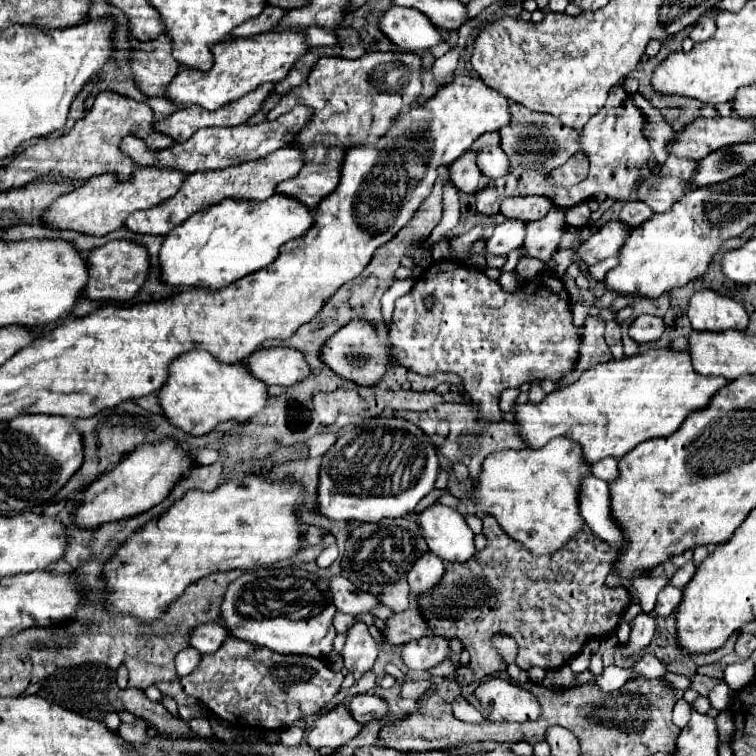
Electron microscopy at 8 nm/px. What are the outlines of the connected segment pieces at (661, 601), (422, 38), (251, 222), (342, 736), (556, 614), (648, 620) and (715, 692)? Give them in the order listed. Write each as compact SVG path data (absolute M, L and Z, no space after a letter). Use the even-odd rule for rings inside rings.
M667 585L661 593L659 593L659 597L657 597L657 605L655 605L655 613L657 615L671 615L675 609L677 609L677 605L681 603L681 599L683 599L683 591L681 589L677 589L677 587L673 587L673 585Z
M393 5L381 17L379 25L381 31L405 51L423 51L443 43L439 27L433 21L427 21L417 9Z
M283 193L257 203L227 199L219 205L209 205L167 235L159 253L161 279L175 287L223 289L231 281L267 267L275 261L283 243L303 237L313 223L313 211Z
M337 705L315 721L313 729L307 735L307 743L323 753L335 753L339 747L345 747L345 743L355 739L359 733L361 725L355 723L351 711L345 705Z
M483 517L483 533L487 537L487 547L483 551L479 551L467 563L449 563L439 585L433 591L417 597L417 605L427 617L431 635L443 635L447 639L459 637L463 647L471 653L469 665L465 665L457 677L461 685L507 669L507 663L491 647L489 639L493 633L509 633L517 641L519 653L515 663L523 671L529 671L531 667L557 669L579 655L589 639L601 639L615 633L621 615L631 605L631 597L625 587L609 587L605 577L609 575L611 563L619 559L621 549L613 549L607 545L607 541L599 541L591 531L583 531L557 553L535 557L529 549L523 549L523 545L513 541L513 537L507 537L495 517Z
M639 613L639 615L633 619L631 635L629 635L629 645L625 647L623 655L639 655L641 649L651 643L655 631L657 631L657 621L655 621L655 617L649 615L649 613Z
M721 681L708 695L711 706L719 711L726 710L729 691L728 685L724 681Z

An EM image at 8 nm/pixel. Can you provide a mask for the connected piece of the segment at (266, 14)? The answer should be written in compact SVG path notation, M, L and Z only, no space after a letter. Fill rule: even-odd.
M269 5L267 9L263 9L263 13L247 23L243 23L241 27L233 29L231 37L251 37L251 35L259 35L259 33L267 33L271 29L275 29L279 25L279 21L287 15L287 11L283 7L277 5Z

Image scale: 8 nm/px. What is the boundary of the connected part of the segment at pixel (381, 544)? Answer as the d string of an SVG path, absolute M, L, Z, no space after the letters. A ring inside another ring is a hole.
M407 517L383 519L379 523L359 523L353 527L347 539L345 557L341 561L341 567L343 567L343 575L357 589L373 593L383 605L399 613L399 611L405 611L409 605L407 573L411 565L415 565L415 561L427 551L429 549L421 537L419 525Z

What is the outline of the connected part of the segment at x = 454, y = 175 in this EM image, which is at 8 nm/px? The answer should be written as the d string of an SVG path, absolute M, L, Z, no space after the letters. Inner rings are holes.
M467 151L463 153L463 157L459 157L459 161L455 161L451 167L449 167L449 175L451 175L451 181L465 193L471 193L473 189L479 187L479 181L481 181L481 173L479 173L479 167L475 165L475 153L477 151Z

